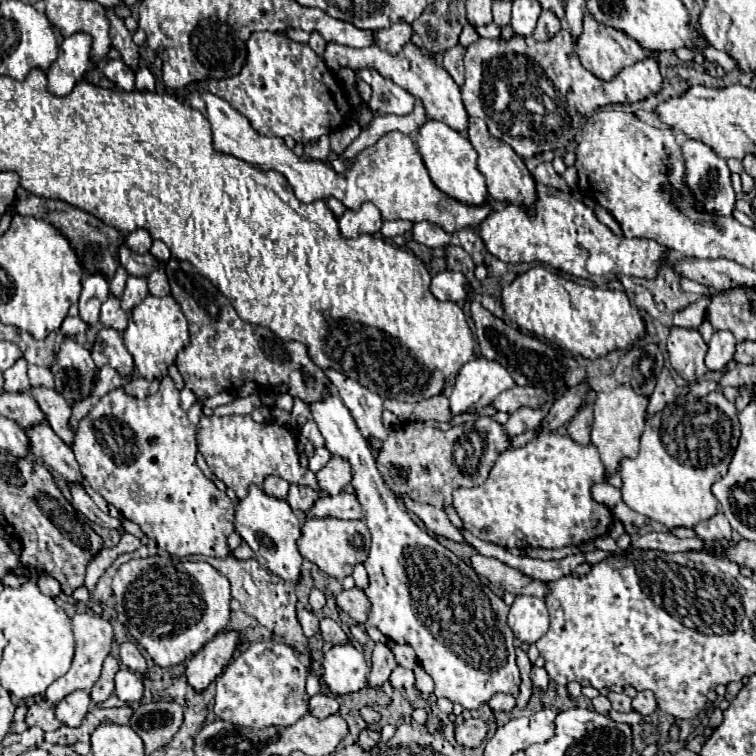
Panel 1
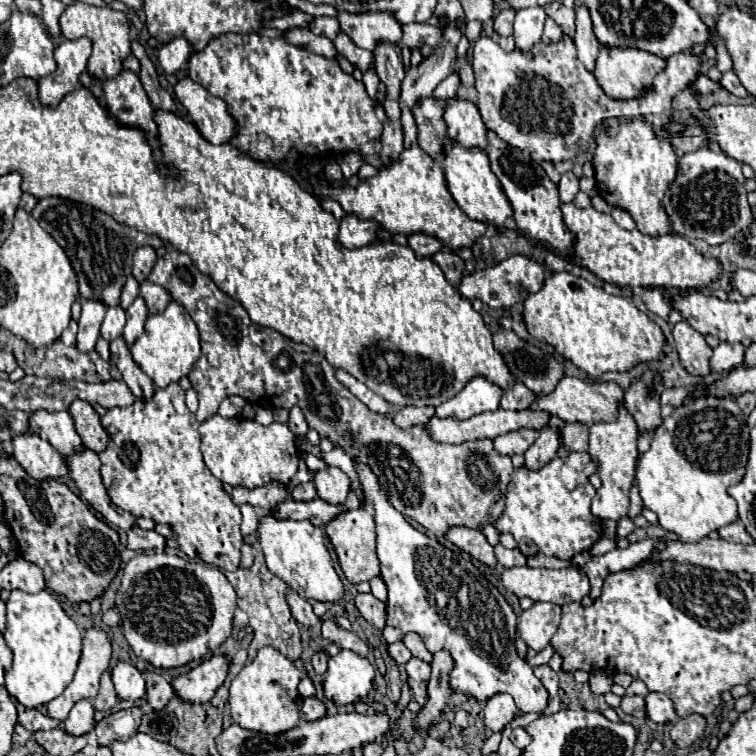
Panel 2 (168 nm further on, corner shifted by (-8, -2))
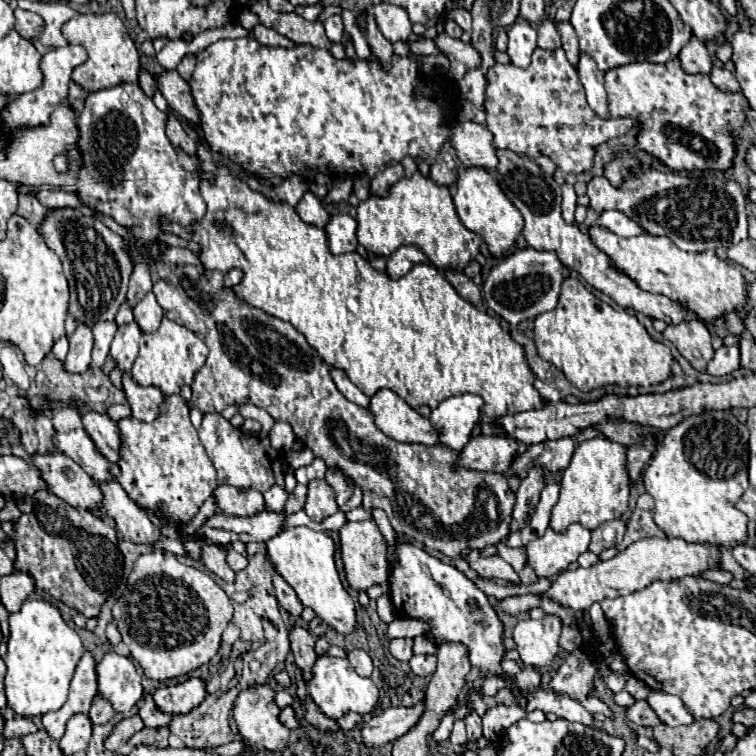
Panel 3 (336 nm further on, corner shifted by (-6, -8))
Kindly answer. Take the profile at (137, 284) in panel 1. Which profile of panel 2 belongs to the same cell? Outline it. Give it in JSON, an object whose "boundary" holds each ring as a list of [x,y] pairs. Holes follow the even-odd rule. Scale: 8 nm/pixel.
{"boundary":[[[138,296],[134,300],[134,304],[126,310],[126,318],[128,318],[128,322],[126,322],[122,338],[130,346],[140,336],[140,330],[144,330],[144,322],[148,318],[148,308],[146,308],[146,302],[142,296]]]}

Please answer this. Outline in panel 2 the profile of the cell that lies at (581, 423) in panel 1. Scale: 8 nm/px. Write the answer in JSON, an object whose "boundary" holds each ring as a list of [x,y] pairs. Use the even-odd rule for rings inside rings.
{"boundary":[[[570,422],[562,428],[562,442],[566,450],[588,452],[588,426],[580,422]]]}

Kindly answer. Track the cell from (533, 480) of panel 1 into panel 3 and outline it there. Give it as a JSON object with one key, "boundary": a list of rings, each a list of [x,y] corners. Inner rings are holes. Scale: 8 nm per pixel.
{"boundary":[[[572,524],[564,534],[548,528],[546,536],[526,546],[528,564],[538,578],[552,578],[564,572],[570,562],[576,562],[576,558],[588,550],[588,544],[590,530],[582,528],[580,524]]]}

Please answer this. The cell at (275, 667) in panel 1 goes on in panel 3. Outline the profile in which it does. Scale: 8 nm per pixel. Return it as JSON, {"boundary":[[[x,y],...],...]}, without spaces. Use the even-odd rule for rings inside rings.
{"boundary":[[[256,686],[240,692],[234,704],[234,720],[240,734],[256,748],[282,752],[286,748],[290,730],[278,720],[280,708],[274,704],[274,690],[270,686]]]}

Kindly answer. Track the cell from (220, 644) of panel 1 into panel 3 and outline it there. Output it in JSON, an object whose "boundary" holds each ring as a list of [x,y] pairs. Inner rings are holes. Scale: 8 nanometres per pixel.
{"boundary":[[[190,678],[176,686],[158,688],[154,694],[154,704],[166,714],[186,714],[196,708],[206,698],[206,682],[200,678]]]}

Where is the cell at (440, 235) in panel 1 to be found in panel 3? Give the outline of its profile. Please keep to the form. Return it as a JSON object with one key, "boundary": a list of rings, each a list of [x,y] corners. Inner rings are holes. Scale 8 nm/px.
{"boundary":[[[402,246],[398,248],[386,262],[386,272],[390,278],[398,280],[402,278],[406,272],[412,270],[412,264],[426,264],[428,258],[424,256],[424,252],[416,246]]]}

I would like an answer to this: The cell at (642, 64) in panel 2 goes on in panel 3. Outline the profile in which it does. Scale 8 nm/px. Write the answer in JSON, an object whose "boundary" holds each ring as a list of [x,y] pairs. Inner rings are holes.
{"boundary":[[[672,58],[668,60],[666,64],[652,64],[652,62],[634,62],[634,64],[626,64],[626,66],[620,66],[620,68],[612,68],[606,72],[606,92],[608,92],[608,108],[610,108],[610,116],[612,118],[632,118],[636,128],[638,128],[638,136],[636,136],[636,142],[638,142],[638,148],[652,154],[654,158],[658,158],[664,166],[668,166],[670,170],[722,170],[726,172],[728,168],[732,168],[734,164],[734,156],[736,156],[736,130],[740,130],[744,124],[746,124],[746,110],[750,108],[748,106],[748,100],[742,92],[724,92],[724,90],[718,90],[712,82],[710,82],[710,76],[708,74],[688,74],[682,70],[680,66],[680,60],[678,58]]]}

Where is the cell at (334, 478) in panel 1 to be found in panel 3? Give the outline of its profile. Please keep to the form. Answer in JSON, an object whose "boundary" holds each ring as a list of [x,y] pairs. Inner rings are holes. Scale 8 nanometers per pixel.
{"boundary":[[[324,480],[308,482],[308,498],[306,498],[304,512],[316,522],[322,522],[326,516],[332,516],[338,512],[334,490]]]}

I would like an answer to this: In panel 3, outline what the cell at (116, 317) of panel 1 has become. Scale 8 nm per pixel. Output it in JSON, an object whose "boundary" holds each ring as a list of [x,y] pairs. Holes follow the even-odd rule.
{"boundary":[[[110,322],[110,324],[96,324],[92,328],[94,332],[94,350],[92,350],[92,368],[102,368],[104,366],[104,360],[108,356],[108,350],[110,350],[110,344],[112,344],[112,338],[114,338],[114,332],[116,332],[116,322]]]}

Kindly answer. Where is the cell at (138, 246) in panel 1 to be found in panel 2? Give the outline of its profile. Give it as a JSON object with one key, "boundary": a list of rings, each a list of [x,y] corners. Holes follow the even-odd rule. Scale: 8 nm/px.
{"boundary":[[[140,246],[134,254],[134,266],[132,266],[132,276],[138,282],[144,282],[146,276],[150,274],[152,266],[156,262],[156,250],[152,246]]]}

